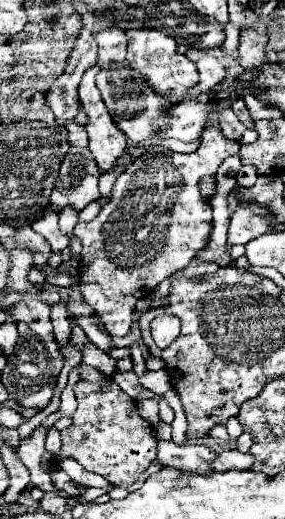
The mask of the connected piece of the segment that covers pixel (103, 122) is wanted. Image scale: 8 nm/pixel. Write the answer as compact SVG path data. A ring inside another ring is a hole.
M91 67L83 73L79 85L79 101L87 113L87 133L89 133L89 151L93 153L101 173L111 171L117 165L117 159L127 147L127 137L115 127L111 115L105 109L99 89L95 87L95 77L99 67Z

